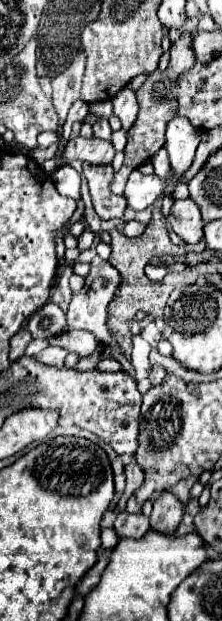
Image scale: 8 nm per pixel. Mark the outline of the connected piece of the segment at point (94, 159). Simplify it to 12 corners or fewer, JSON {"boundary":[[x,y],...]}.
{"boundary":[[99,138],[69,140],[63,158],[43,162],[51,174],[71,160],[111,164],[113,144]]}

